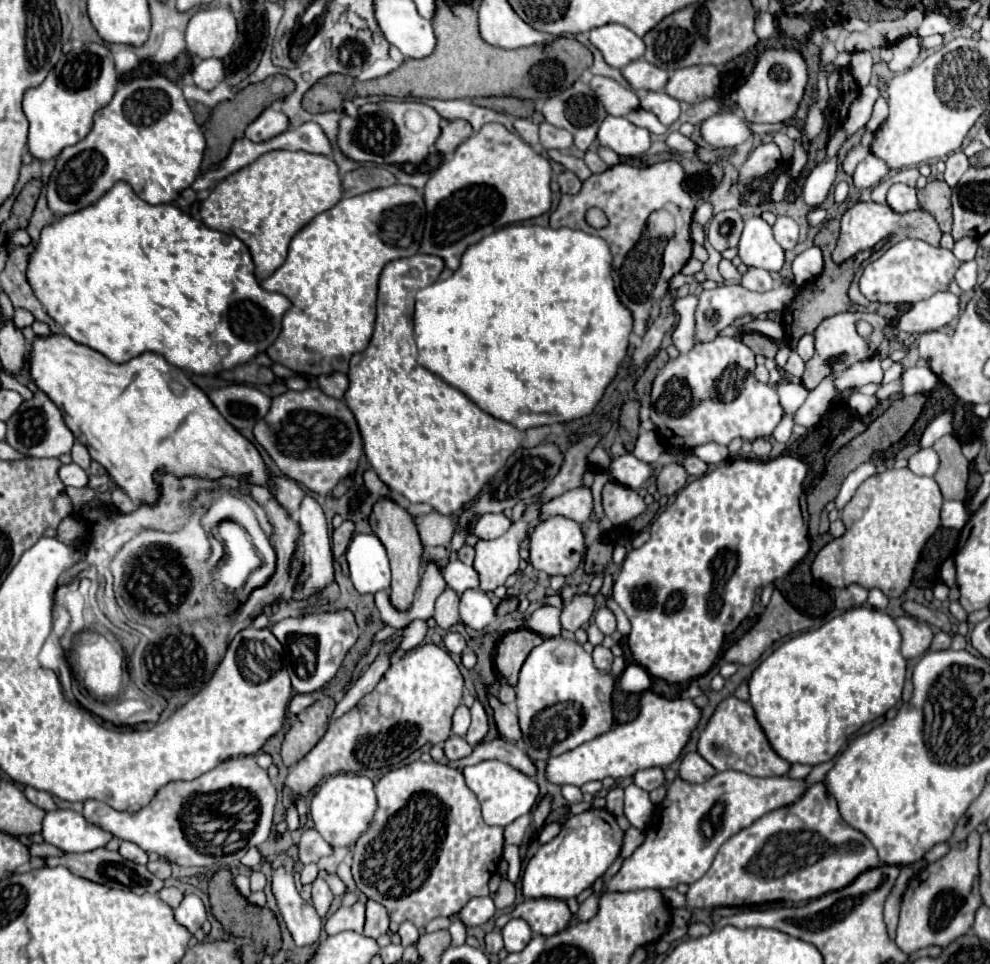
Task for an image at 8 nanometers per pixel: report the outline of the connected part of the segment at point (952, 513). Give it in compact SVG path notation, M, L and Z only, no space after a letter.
M945 500L943 502L943 506L941 506L941 524L945 528L961 530L967 520L969 520L969 514L967 514L963 502L957 502L957 500Z

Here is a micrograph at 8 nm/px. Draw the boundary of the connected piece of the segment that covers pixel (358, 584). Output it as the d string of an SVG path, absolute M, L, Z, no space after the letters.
M357 534L347 548L347 562L351 582L361 594L375 594L389 588L391 570L387 552L375 534Z

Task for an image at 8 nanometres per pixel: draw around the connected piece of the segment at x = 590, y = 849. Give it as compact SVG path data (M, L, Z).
M591 808L581 814L569 816L561 832L547 844L543 844L537 854L529 860L523 874L523 896L525 898L559 898L569 900L591 888L591 884L605 874L605 870L615 862L623 844L623 830L619 828L615 816L605 808Z

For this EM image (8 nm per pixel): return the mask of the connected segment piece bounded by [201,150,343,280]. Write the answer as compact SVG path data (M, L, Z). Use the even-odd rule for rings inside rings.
M273 150L219 182L201 204L201 218L205 226L243 240L255 260L255 276L265 280L285 262L293 236L317 214L333 208L341 196L343 182L331 158Z

